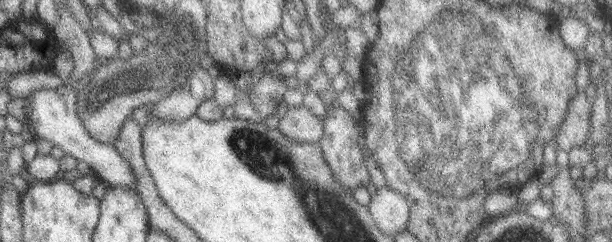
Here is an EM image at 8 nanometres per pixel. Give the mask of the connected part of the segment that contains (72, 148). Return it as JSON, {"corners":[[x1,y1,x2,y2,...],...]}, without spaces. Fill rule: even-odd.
{"corners":[[73,85,35,89,31,92,30,113,25,123,29,124,35,136,33,140,46,140,51,146,57,146,65,155,84,162,105,186,134,190,135,179,127,161,124,161,111,145,100,143,88,135,82,120,76,114,76,93]]}

